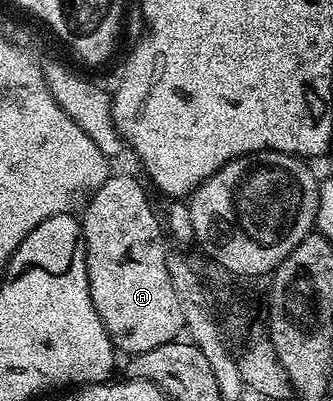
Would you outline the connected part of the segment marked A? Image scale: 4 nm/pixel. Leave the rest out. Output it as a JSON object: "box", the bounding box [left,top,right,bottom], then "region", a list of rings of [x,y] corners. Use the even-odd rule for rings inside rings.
{"box":[81,174,184,357],"region":[[[112,174],[97,190],[91,192],[86,200],[85,206],[81,211],[81,222],[83,225],[83,243],[87,247],[87,276],[91,279],[91,296],[93,297],[93,305],[97,309],[97,317],[101,317],[101,321],[105,325],[105,329],[109,333],[111,343],[115,346],[116,352],[122,353],[124,356],[130,357],[140,355],[149,349],[157,349],[157,345],[165,345],[172,342],[176,338],[175,335],[184,330],[183,317],[181,308],[177,303],[177,295],[173,291],[173,284],[169,279],[169,272],[166,269],[166,253],[168,244],[163,244],[165,240],[165,231],[161,226],[161,219],[155,216],[155,211],[151,208],[151,203],[147,200],[146,191],[139,185],[138,181],[131,175]]]}

